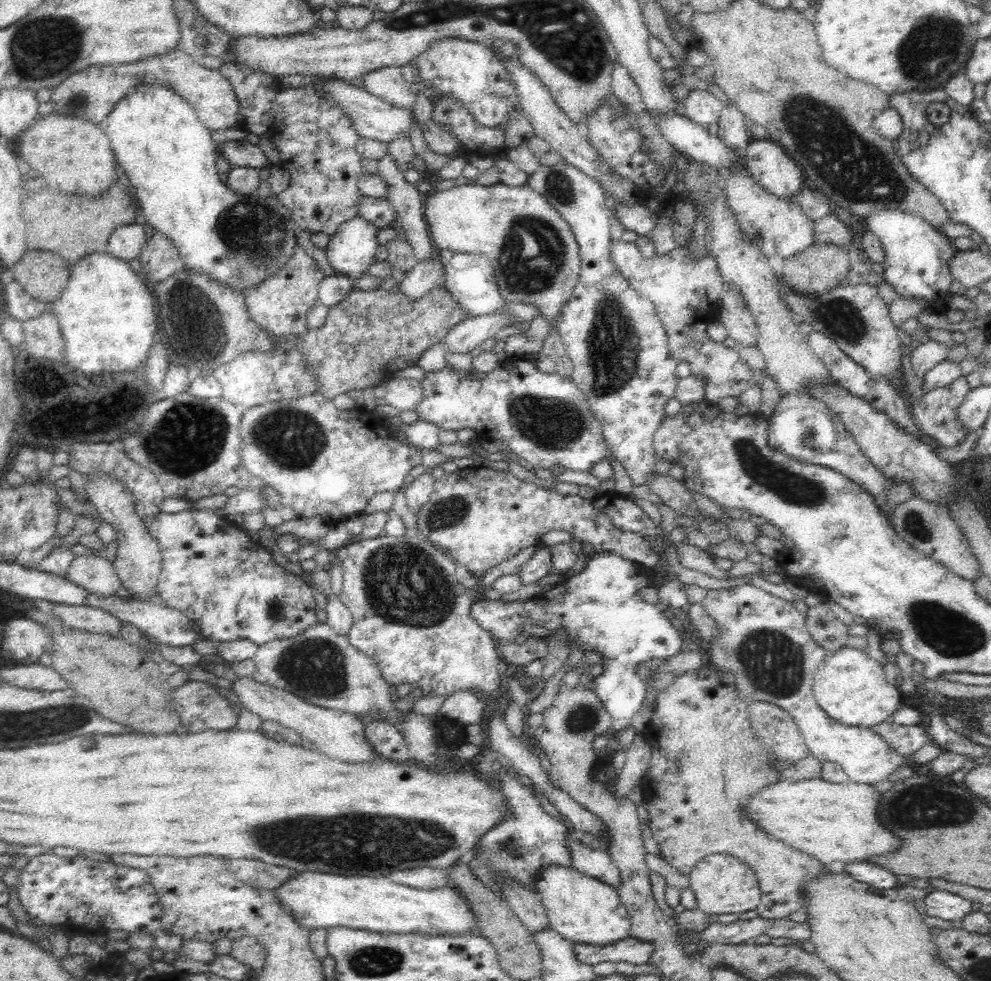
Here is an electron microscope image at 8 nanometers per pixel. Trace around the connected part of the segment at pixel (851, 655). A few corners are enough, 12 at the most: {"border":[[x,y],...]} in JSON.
{"border":[[863,649],[826,654],[819,707],[845,726],[888,721],[902,694]]}

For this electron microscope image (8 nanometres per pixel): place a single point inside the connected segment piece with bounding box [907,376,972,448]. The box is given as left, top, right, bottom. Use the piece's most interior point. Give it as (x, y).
(936, 414)

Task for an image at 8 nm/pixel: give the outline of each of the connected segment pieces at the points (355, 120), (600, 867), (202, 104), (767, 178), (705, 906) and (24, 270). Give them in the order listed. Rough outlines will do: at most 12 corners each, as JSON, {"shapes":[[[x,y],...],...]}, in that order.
{"shapes":[[[314,84],[334,99],[361,138],[410,138],[412,112],[364,87]],[[565,832],[572,867],[619,889],[620,873],[608,850],[585,846]],[[179,48],[87,66],[51,92],[58,114],[104,122],[136,85],[164,85],[208,130],[242,128],[234,87]],[[754,138],[750,175],[770,194],[793,200],[801,169],[778,144]],[[727,854],[701,858],[689,873],[706,914],[755,913],[754,871]],[[28,250],[9,270],[49,303],[71,271],[60,255]]]}

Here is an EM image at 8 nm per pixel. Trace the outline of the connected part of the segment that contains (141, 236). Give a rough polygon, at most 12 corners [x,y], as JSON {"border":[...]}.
{"border":[[144,224],[120,225],[108,239],[107,253],[128,262],[146,242]]}

